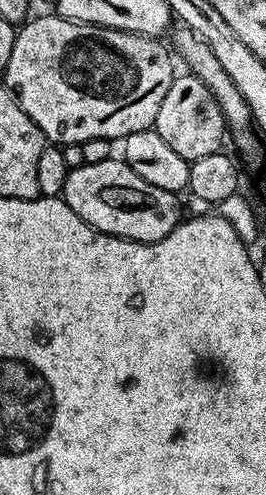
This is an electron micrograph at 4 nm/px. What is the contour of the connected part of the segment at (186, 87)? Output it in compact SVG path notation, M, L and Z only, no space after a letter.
M185 72L183 76L174 77L171 88L167 88L167 96L163 96L163 104L159 104L159 116L155 129L173 151L179 152L188 162L199 160L199 156L211 156L222 149L227 142L225 117L219 108L219 100L211 96L211 88L203 84L194 74Z

